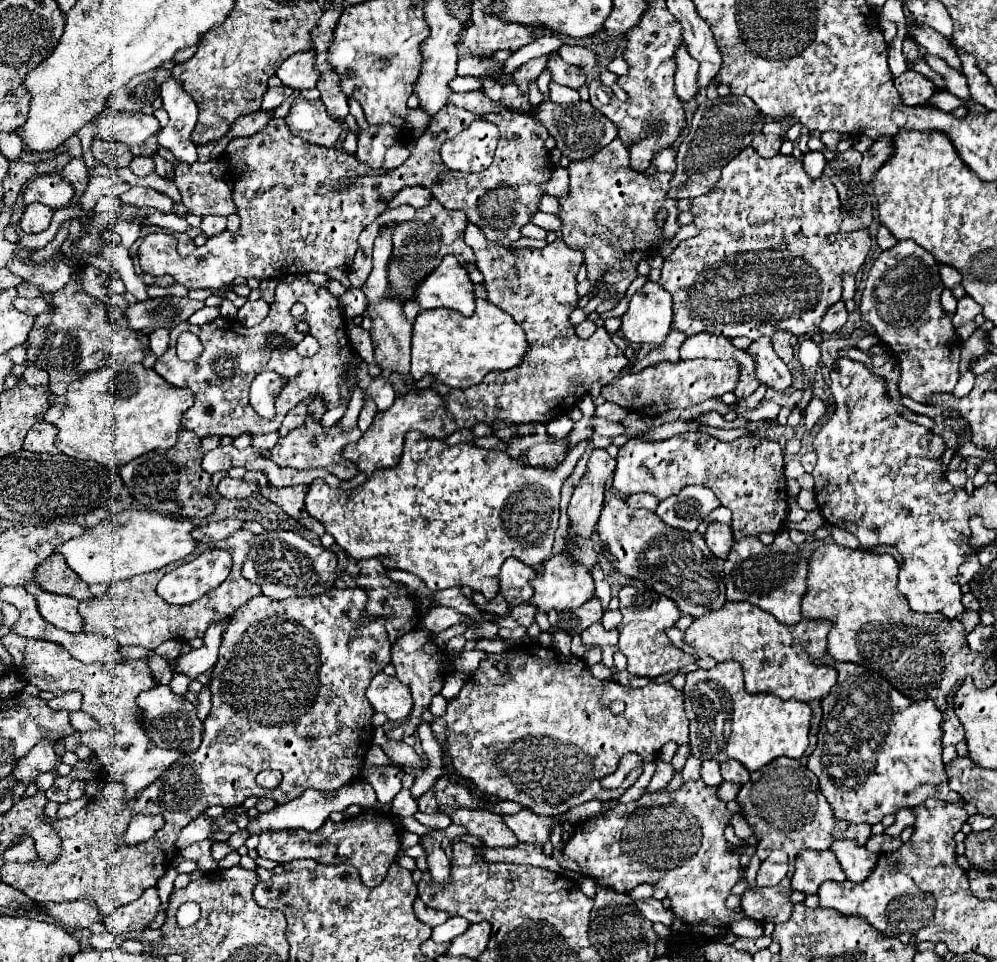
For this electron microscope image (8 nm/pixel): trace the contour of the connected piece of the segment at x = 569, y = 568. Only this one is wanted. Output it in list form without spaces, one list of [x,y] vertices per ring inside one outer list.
[[[560,554],[560,556],[546,560],[542,570],[536,572],[534,596],[530,598],[530,604],[534,604],[542,612],[548,612],[550,608],[560,612],[566,608],[578,608],[578,606],[582,606],[582,602],[590,600],[592,596],[594,596],[594,580],[592,580],[590,570],[586,566],[578,564],[574,558]]]

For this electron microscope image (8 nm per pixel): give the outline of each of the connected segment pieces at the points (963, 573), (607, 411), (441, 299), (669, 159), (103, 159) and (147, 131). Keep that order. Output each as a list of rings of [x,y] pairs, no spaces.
[[[972,556],[970,560],[966,560],[962,566],[960,566],[960,572],[958,572],[958,582],[960,584],[968,584],[972,578],[974,578],[974,574],[980,570],[980,562]]]
[[[606,402],[606,404],[602,404],[602,406],[598,406],[598,408],[596,408],[594,416],[604,418],[604,420],[616,420],[616,422],[622,422],[626,414],[622,412],[622,408],[620,408],[620,406]]]
[[[446,256],[442,264],[418,286],[416,302],[430,308],[452,308],[462,316],[472,316],[476,308],[474,282],[468,270],[458,264],[454,256]]]
[[[662,150],[658,154],[654,154],[654,162],[652,162],[658,170],[674,170],[676,168],[676,150]]]
[[[94,138],[92,142],[92,154],[100,164],[106,164],[106,166],[118,166],[118,164],[128,166],[128,162],[132,160],[132,154],[128,148],[120,144],[98,140],[98,138]]]
[[[106,109],[98,116],[98,138],[124,142],[128,146],[142,144],[158,134],[160,122],[154,114],[144,112],[119,112]]]

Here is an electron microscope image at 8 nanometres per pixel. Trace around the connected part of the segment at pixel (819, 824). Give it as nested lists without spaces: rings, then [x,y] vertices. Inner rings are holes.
[[[776,758],[768,766],[752,772],[750,780],[742,786],[738,794],[738,804],[744,806],[746,822],[754,826],[754,836],[760,838],[756,855],[765,860],[774,848],[784,848],[797,853],[802,848],[828,850],[832,840],[854,840],[856,844],[866,844],[870,834],[870,824],[846,824],[834,820],[834,812],[818,788],[818,778],[800,760]]]

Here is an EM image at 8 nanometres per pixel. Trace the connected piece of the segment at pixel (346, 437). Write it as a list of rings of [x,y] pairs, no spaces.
[[[308,416],[308,420],[298,426],[296,430],[292,430],[288,436],[278,438],[276,446],[266,450],[264,456],[274,460],[278,466],[288,466],[288,468],[296,468],[296,470],[308,470],[308,468],[324,468],[332,474],[336,474],[340,480],[352,480],[358,474],[358,466],[350,464],[350,460],[346,460],[342,456],[342,448],[350,442],[356,442],[362,436],[360,428],[352,428],[352,430],[340,430],[336,426],[332,428],[324,428],[320,424],[320,420]]]

